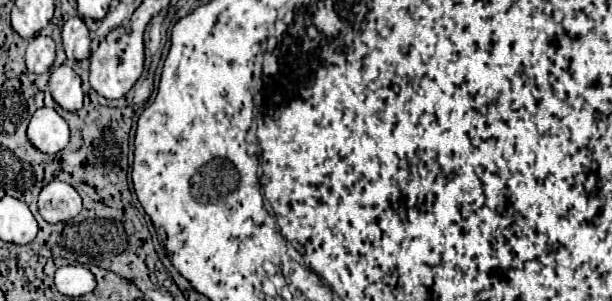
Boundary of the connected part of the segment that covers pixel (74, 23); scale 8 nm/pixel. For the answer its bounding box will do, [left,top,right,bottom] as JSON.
[62,16,90,60]

